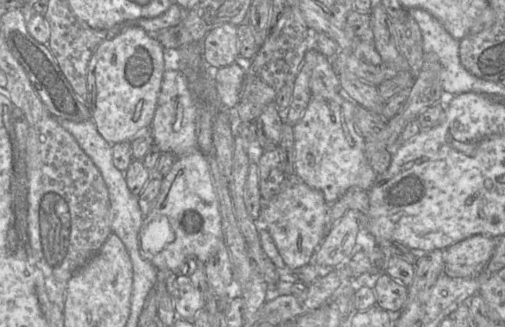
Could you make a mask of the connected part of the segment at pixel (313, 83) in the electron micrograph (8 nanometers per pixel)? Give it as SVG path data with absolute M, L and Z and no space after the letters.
M307 50L304 58L312 69L309 81L312 97L329 100L339 92L342 92L338 76L332 67L331 59L316 50Z

